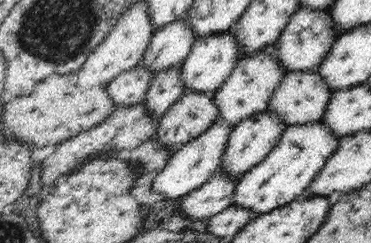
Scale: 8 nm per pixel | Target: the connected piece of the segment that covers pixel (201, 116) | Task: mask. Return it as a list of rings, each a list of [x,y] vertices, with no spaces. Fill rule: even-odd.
[[[198,90],[186,91],[158,123],[156,139],[170,148],[179,148],[196,139],[219,120],[220,108],[214,95]]]

